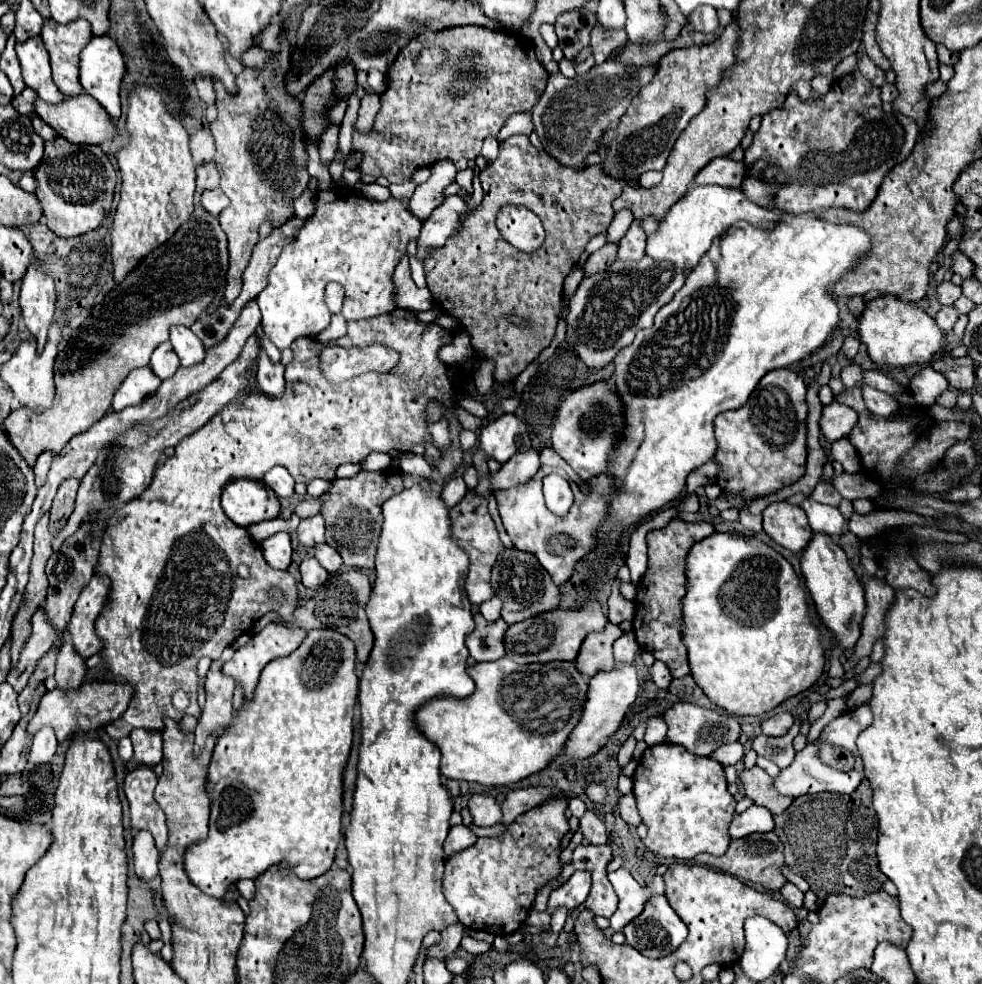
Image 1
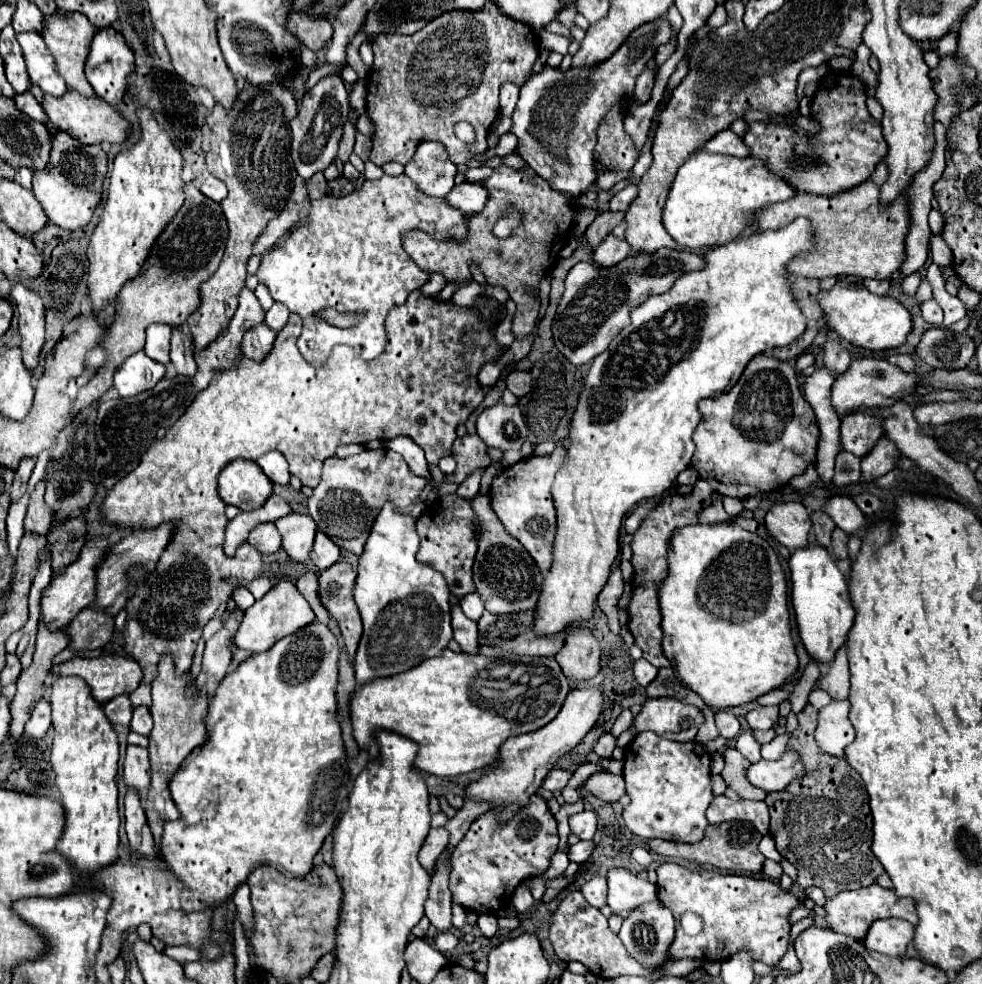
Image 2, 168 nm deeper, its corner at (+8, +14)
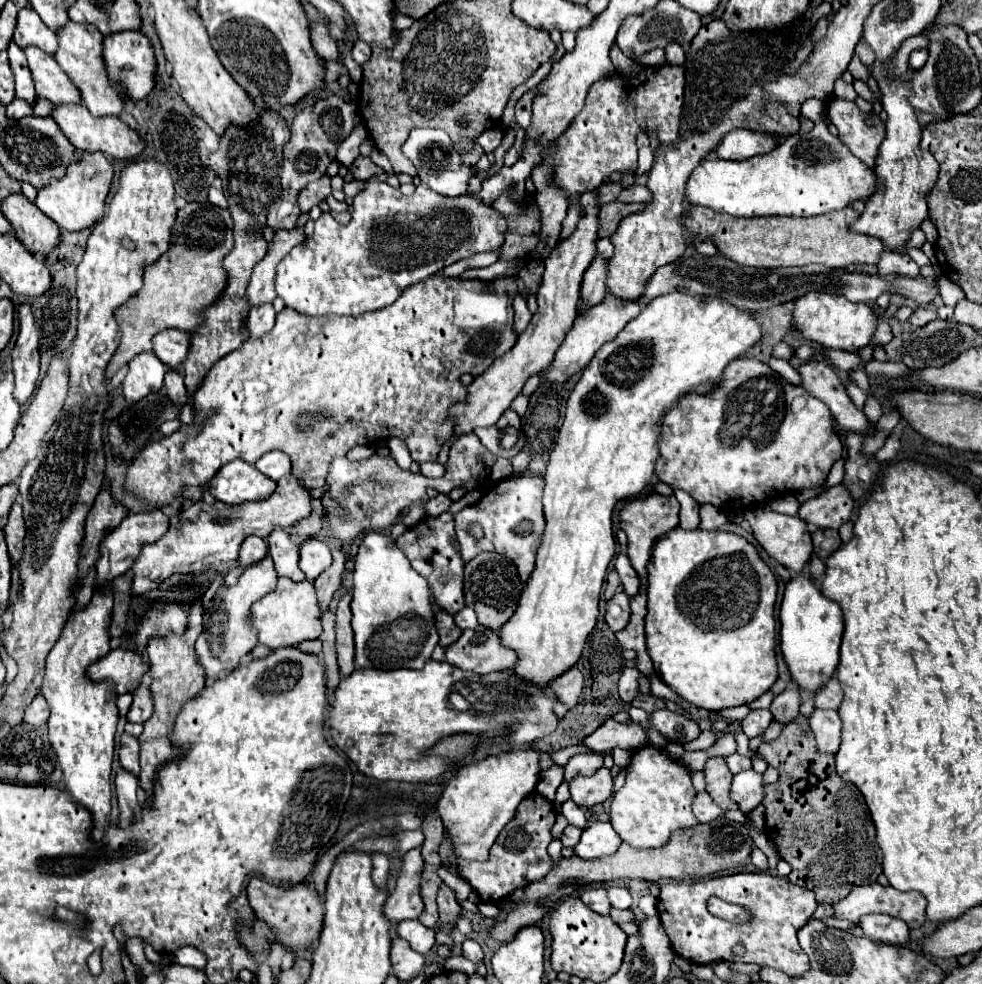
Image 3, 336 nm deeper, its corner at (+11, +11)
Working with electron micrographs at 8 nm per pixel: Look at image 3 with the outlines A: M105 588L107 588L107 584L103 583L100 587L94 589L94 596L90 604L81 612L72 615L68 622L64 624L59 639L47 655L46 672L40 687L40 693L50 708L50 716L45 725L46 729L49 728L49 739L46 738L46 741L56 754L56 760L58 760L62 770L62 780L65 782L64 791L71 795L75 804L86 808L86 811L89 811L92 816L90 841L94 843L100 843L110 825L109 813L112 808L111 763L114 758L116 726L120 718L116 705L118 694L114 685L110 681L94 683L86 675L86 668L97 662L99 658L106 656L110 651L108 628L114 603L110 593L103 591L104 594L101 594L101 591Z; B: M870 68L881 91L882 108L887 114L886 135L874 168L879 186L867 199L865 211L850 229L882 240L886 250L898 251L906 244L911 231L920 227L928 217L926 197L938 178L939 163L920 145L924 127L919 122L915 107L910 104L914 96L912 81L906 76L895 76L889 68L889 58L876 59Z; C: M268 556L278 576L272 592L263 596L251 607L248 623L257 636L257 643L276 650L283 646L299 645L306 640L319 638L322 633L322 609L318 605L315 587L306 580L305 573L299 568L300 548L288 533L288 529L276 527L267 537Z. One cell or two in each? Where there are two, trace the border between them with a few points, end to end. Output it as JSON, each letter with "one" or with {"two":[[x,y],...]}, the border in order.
{"A":"one","B":"one","C":{"two":[[278,577],[289,577],[293,580],[305,579]]}}

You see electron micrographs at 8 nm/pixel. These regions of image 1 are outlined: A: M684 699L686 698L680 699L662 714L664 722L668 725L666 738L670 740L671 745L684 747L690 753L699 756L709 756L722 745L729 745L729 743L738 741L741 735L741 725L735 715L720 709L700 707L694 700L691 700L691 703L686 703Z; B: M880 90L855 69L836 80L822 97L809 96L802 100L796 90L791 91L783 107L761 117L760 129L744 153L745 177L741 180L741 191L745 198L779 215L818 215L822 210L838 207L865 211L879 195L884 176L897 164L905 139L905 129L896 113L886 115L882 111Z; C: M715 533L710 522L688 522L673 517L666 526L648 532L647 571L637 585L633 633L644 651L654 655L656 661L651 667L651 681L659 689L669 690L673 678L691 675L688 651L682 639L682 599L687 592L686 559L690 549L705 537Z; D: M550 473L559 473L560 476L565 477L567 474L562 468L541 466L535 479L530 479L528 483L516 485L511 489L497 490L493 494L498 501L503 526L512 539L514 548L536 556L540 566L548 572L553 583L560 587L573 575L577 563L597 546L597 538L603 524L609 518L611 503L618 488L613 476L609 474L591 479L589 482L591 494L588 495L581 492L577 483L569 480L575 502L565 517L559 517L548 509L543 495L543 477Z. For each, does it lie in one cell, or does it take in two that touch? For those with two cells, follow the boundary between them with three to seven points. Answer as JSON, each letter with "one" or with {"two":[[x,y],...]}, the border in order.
{"A":"one","B":"one","C":{"two":[[656,660],[662,660],[667,665],[672,678]]},"D":"one"}

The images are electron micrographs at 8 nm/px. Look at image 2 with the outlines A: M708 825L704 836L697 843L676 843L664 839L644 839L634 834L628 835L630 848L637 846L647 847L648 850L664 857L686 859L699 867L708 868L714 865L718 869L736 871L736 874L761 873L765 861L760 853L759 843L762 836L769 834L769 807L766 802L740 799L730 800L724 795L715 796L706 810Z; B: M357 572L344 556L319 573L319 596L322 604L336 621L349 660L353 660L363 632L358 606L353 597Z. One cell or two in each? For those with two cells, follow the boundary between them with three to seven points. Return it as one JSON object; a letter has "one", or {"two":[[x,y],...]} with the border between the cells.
{"A":{"two":[[709,824],[733,819],[744,820],[762,835]]},"B":"one"}

